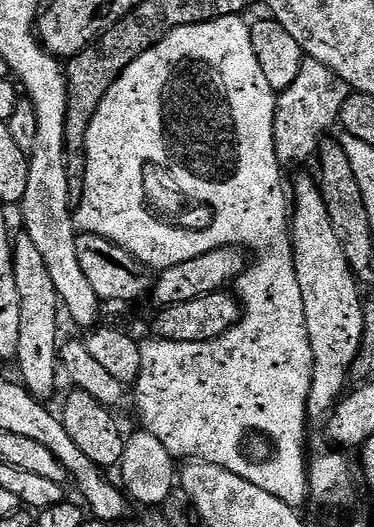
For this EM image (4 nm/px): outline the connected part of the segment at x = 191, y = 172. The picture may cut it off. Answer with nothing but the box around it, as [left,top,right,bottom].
[75,16,313,510]

